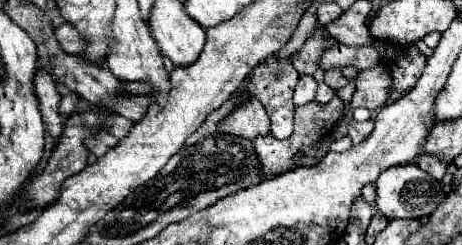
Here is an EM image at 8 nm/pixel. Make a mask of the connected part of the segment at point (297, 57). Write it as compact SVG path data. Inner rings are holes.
M318 23L314 35L306 41L306 45L304 45L298 53L292 55L292 63L294 63L294 67L296 67L296 71L298 71L300 75L312 75L312 73L318 69L318 61L320 61L320 57L322 57L322 51L324 51L326 47L332 47L330 39L324 39L324 37L320 35L320 27L322 27L322 25Z

